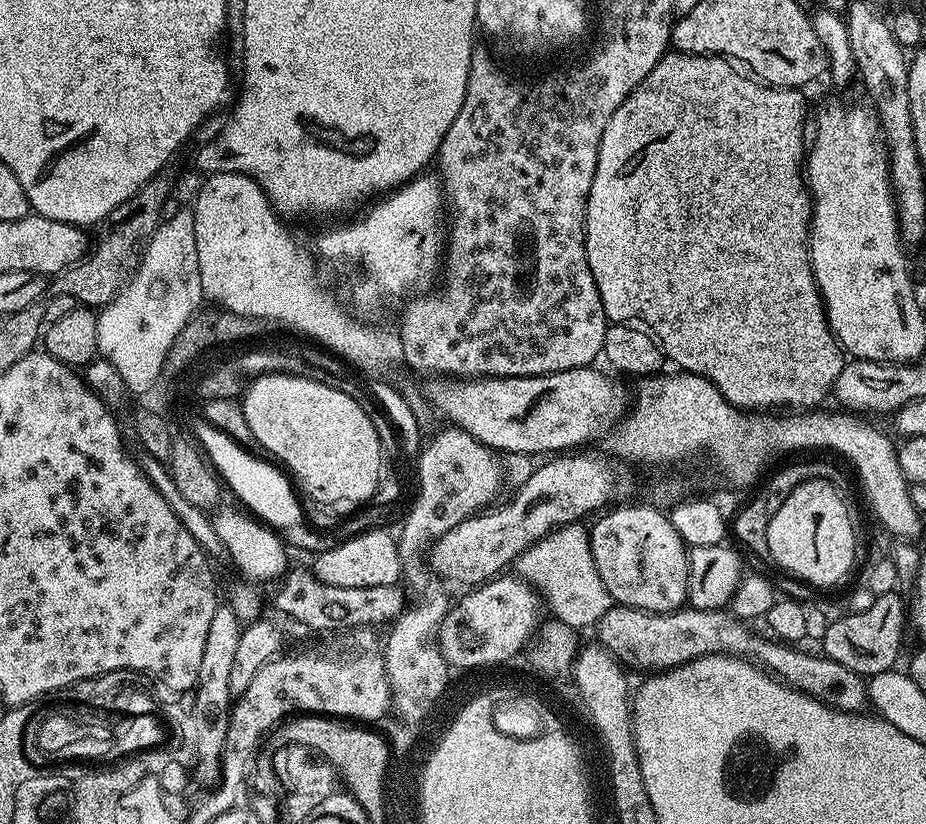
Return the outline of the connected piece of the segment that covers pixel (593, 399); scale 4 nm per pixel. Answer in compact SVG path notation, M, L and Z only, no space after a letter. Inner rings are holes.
M596 366L552 372L548 376L485 376L483 378L433 379L430 400L439 413L450 419L455 427L470 434L479 444L485 444L500 454L523 452L525 456L539 457L539 452L564 454L576 450L579 444L607 437L624 419L630 407L630 392L603 376Z

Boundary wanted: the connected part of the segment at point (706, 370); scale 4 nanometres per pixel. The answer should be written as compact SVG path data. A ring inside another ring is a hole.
M669 50L646 74L646 78L639 86L632 91L610 114L610 122L606 122L606 130L602 130L602 142L598 150L598 166L594 170L594 182L590 186L588 195L588 205L584 215L584 245L586 246L586 262L590 266L590 274L594 274L594 282L598 286L598 294L602 298L604 313L612 322L642 322L643 327L651 331L656 337L665 357L669 361L673 360L677 369L685 372L693 372L696 376L704 376L709 385L719 395L725 396L735 408L741 410L772 410L775 404L793 404L796 410L816 410L821 407L824 399L833 395L838 374L842 374L846 363L846 353L840 344L836 341L835 334L828 325L828 316L824 312L824 300L820 297L820 292L816 288L816 279L812 273L812 261L808 255L808 233L812 226L812 197L809 193L806 183L806 176L802 169L806 164L806 132L804 136L804 123L809 123L810 108L804 101L805 93L799 88L770 88L755 79L749 78L733 61L722 56L691 56L685 52Z

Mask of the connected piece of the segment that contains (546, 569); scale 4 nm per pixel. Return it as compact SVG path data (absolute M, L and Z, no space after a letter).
M577 522L557 528L549 536L542 537L538 543L531 544L514 565L520 579L540 593L553 617L577 630L591 629L599 624L602 616L614 606L610 590L606 590L598 574L598 566L594 566L589 529L583 528L584 526Z

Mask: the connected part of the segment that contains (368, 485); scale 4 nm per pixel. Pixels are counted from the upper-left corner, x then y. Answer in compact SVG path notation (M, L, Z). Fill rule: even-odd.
M287 371L255 377L242 393L242 407L254 438L262 442L265 453L275 458L281 465L300 472L296 482L305 486L305 493L318 500L365 500L371 501L377 495L382 471L380 457L382 451L372 421L373 413L363 408L361 401L318 379L308 376L290 376Z

